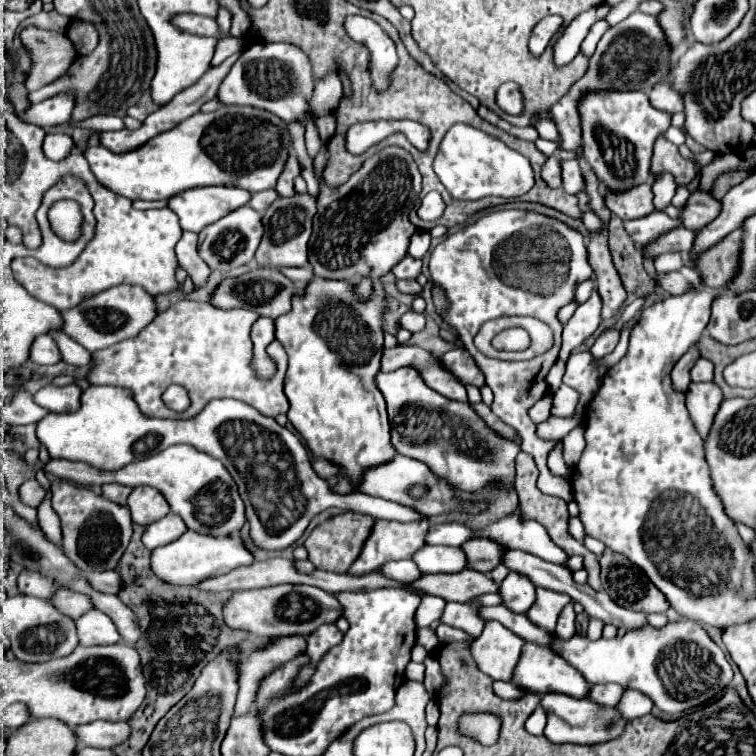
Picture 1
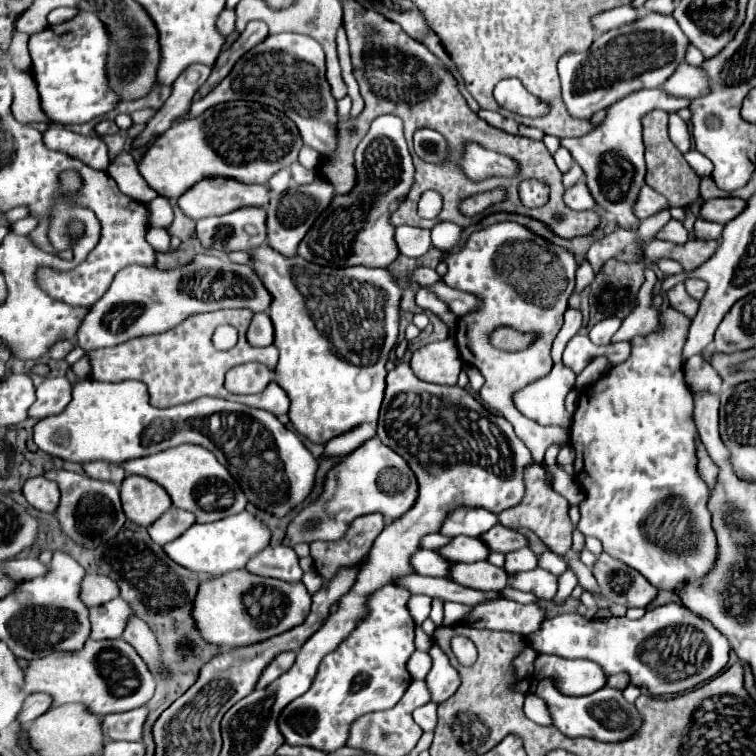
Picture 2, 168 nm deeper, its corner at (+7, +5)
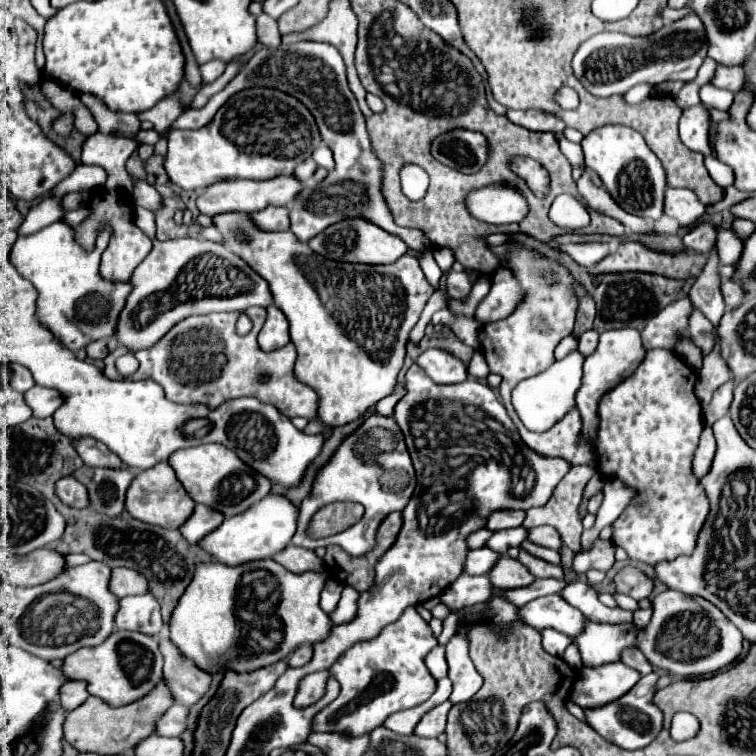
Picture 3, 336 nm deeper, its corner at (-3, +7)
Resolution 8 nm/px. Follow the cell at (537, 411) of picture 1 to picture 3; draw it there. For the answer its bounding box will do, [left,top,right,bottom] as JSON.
[512,351,584,433]

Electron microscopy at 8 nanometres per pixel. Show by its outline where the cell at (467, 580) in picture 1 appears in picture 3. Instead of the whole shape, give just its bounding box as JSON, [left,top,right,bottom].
[488,555,534,589]

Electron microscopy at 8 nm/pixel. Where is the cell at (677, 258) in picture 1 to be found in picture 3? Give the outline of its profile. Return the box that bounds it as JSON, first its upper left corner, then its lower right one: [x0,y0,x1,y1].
[688,309,714,355]

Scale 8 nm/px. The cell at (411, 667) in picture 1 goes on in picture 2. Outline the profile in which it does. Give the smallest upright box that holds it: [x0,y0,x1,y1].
[408,651,432,679]

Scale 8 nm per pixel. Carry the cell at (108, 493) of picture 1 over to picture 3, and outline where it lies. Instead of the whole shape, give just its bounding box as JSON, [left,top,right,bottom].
[74,439,124,469]

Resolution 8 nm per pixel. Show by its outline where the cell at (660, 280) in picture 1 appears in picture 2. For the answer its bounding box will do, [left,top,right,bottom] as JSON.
[684,279,708,301]

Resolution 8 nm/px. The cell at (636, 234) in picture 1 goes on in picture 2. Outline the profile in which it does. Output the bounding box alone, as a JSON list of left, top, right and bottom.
[656,219,688,243]

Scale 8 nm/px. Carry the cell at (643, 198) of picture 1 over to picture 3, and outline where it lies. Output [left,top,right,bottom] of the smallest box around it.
[664,187,706,227]

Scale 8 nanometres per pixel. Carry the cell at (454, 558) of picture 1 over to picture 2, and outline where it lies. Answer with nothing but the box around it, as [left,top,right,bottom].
[438,537,490,563]

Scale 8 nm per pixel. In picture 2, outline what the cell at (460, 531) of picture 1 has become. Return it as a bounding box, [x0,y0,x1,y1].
[440,507,498,537]

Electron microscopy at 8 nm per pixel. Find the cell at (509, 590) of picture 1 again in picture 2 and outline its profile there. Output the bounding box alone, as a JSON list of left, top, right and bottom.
[504,547,538,575]

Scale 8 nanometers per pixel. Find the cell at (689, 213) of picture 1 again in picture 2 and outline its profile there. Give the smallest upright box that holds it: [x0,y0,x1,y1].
[700,197,744,223]

